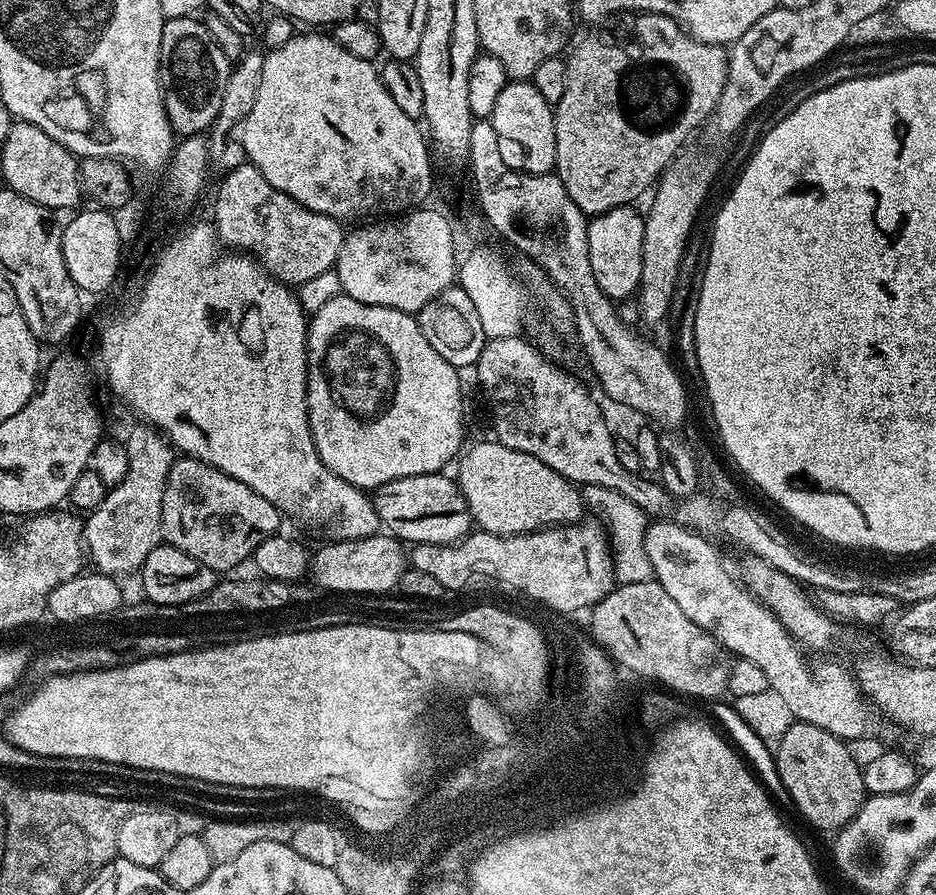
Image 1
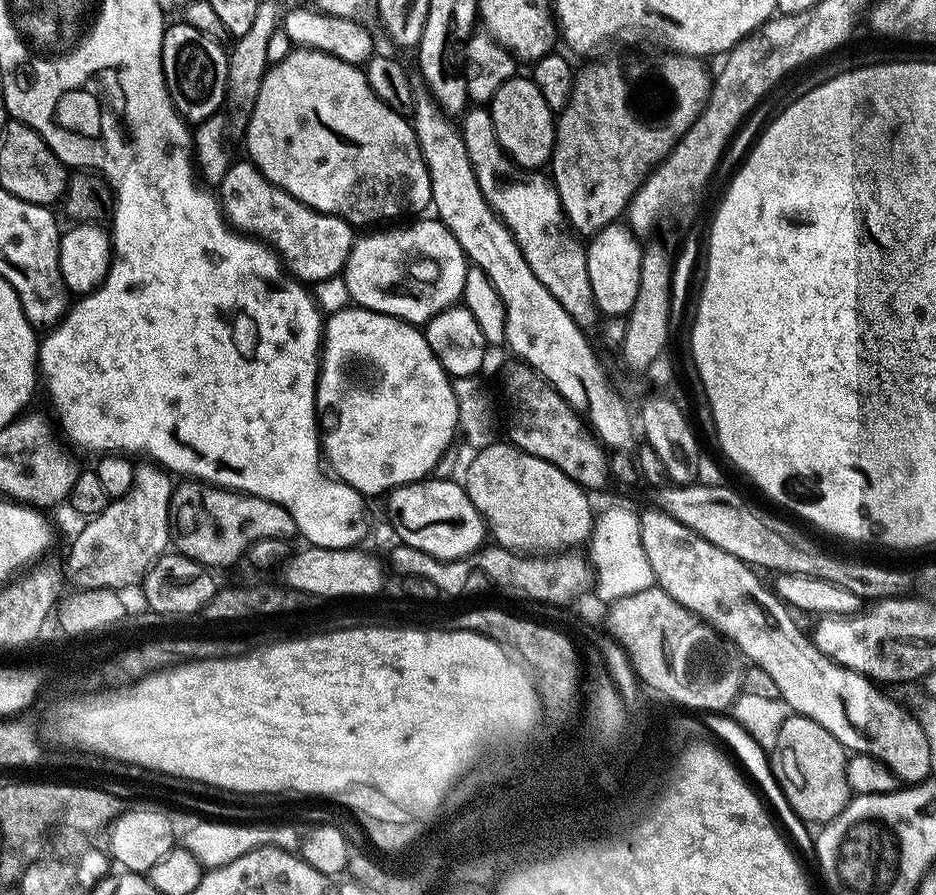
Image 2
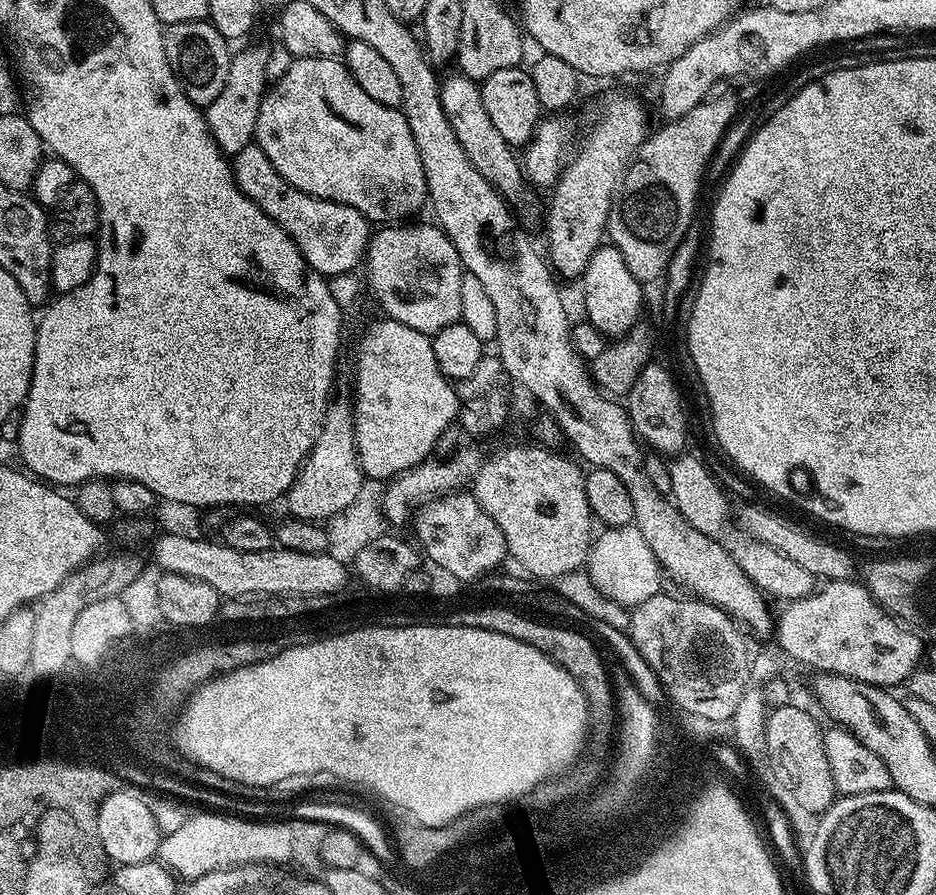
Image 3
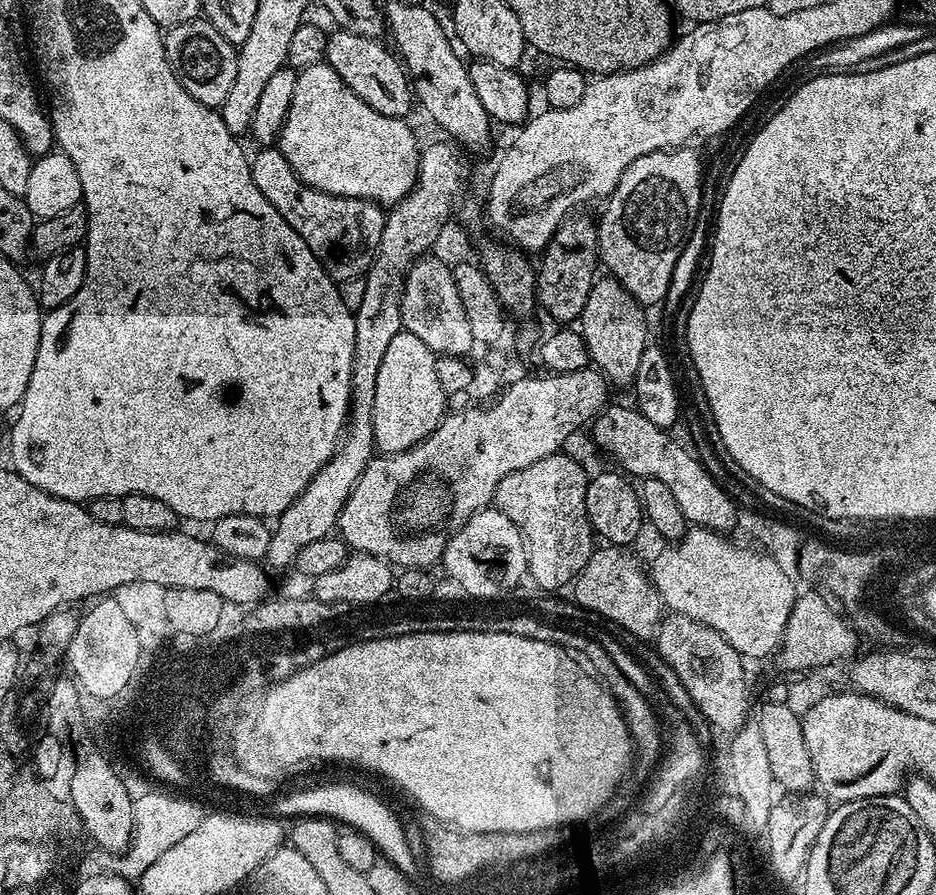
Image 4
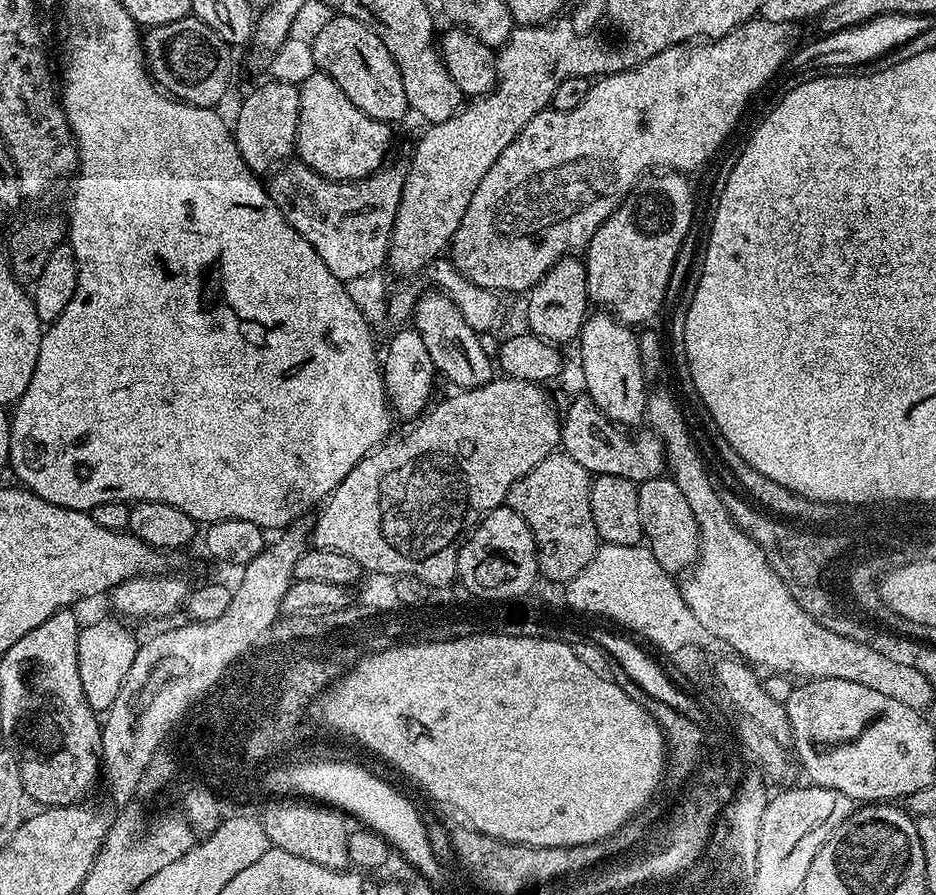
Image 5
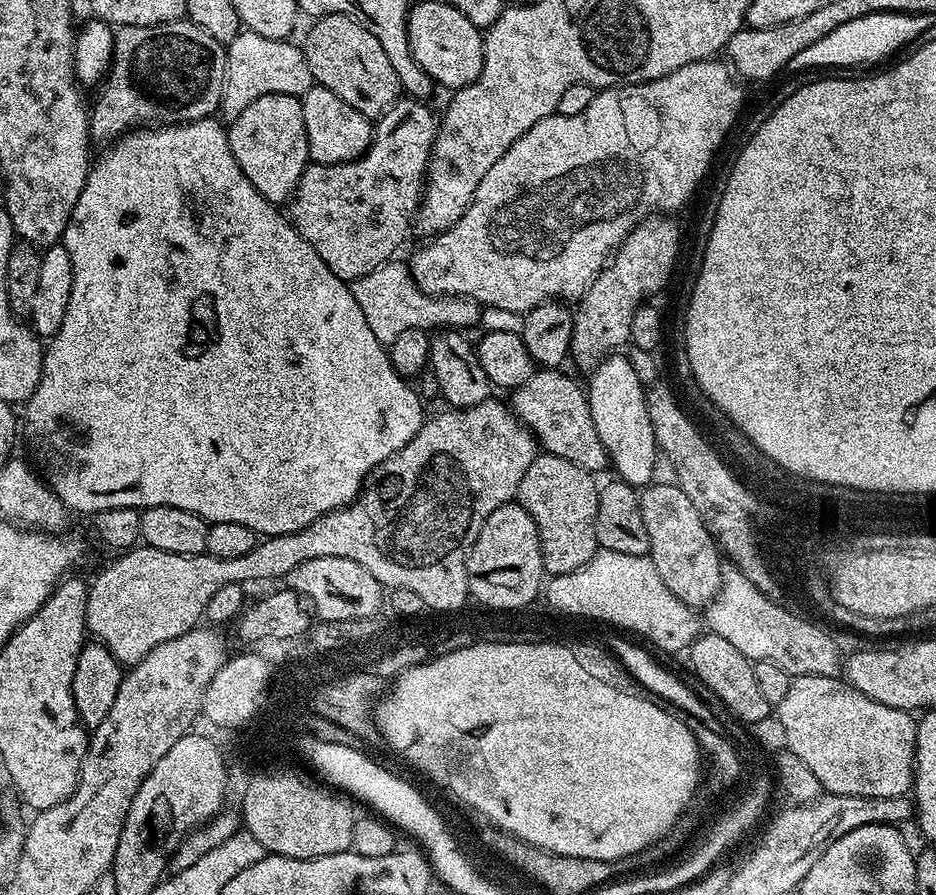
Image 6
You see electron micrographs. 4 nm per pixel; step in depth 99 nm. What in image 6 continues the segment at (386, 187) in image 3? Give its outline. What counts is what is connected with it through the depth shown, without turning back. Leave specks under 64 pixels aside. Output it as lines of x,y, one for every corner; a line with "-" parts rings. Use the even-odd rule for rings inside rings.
313,86
302,98
302,118
306,122
308,155
315,163
345,164
359,160
372,144
373,121
325,88

